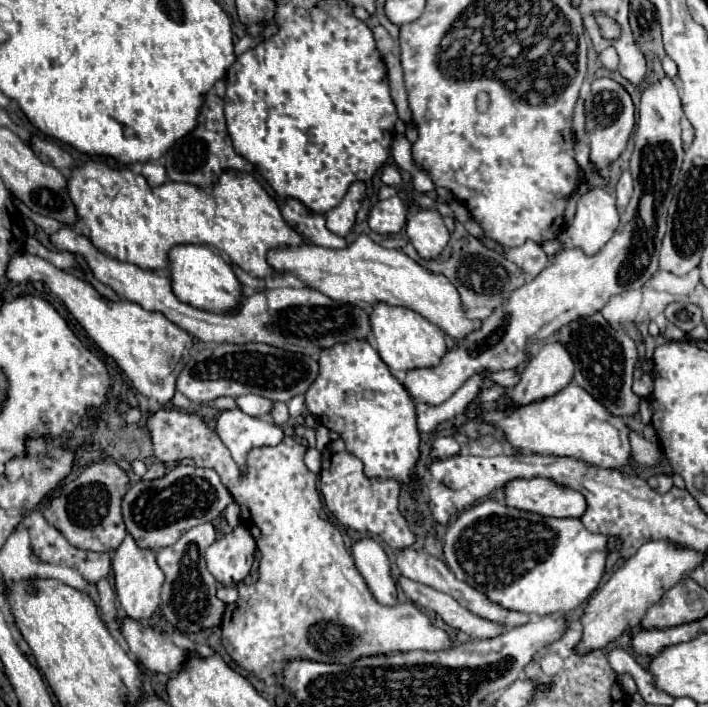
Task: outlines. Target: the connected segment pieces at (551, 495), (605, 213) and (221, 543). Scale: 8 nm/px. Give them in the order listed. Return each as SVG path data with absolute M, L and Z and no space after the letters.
M513 479L505 485L507 505L545 517L581 517L587 501L575 489L565 489L551 479Z
M593 187L579 197L575 219L567 231L575 247L581 247L587 255L595 255L613 237L617 225L615 197L611 199L605 189Z
M237 525L231 533L223 535L207 549L207 569L219 583L233 587L251 571L251 557L255 561L255 549L251 533L243 525Z

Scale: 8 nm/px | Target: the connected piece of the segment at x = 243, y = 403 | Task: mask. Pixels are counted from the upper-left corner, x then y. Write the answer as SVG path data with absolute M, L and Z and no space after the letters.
M243 395L243 397L237 397L237 405L243 413L249 413L251 417L267 417L271 413L271 407L273 407L273 401L261 397L261 395Z

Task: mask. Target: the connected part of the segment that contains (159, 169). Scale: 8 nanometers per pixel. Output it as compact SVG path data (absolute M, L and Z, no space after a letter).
M155 161L145 163L145 165L143 165L141 175L149 181L149 185L151 185L151 187L159 187L159 185L163 185L163 183L167 181L165 167L163 167L163 165L159 165L159 163L155 163Z

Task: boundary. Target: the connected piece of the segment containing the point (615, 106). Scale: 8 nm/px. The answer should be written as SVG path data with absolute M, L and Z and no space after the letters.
M601 77L591 83L591 93L585 97L585 131L589 135L589 155L593 167L605 169L609 167L627 147L629 135L635 125L635 107L629 93L613 79Z

